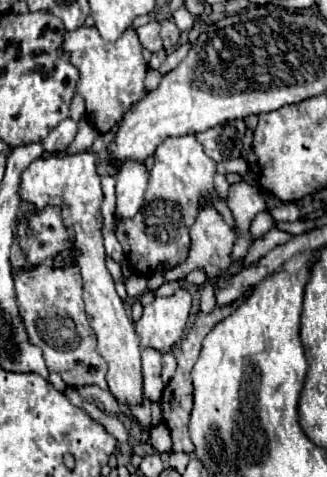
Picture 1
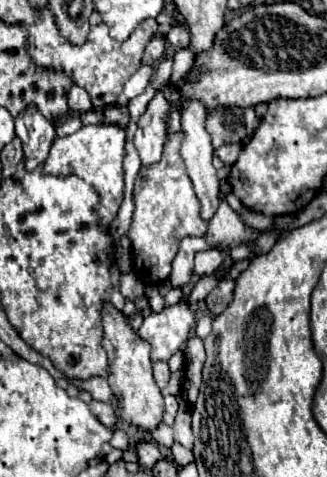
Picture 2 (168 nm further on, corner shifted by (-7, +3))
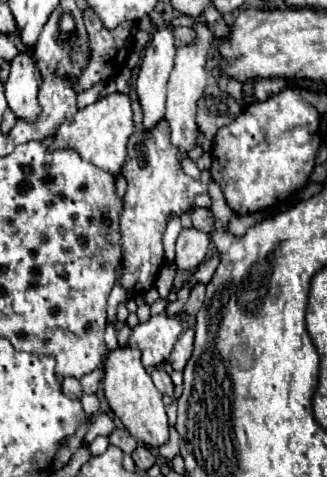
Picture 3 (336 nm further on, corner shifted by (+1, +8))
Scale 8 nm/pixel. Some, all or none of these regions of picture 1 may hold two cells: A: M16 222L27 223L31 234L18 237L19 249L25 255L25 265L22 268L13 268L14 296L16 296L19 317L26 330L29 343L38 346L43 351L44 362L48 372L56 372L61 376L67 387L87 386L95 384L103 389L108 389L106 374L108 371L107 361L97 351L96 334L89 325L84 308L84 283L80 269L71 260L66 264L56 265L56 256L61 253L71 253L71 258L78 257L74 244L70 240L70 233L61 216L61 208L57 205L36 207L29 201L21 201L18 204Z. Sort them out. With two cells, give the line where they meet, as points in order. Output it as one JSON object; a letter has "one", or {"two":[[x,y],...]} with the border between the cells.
{"A":"one"}

